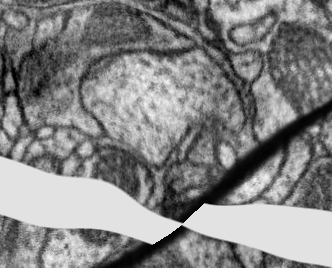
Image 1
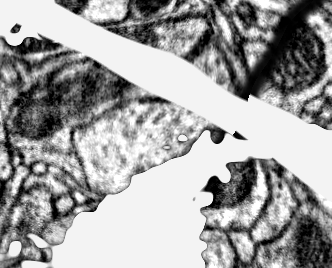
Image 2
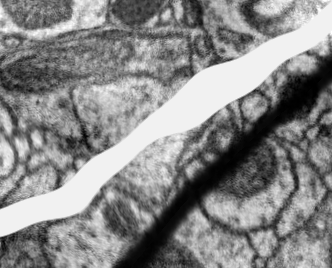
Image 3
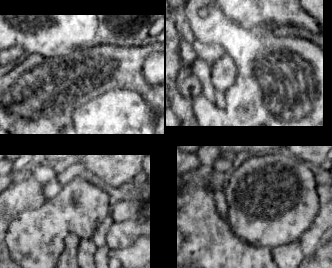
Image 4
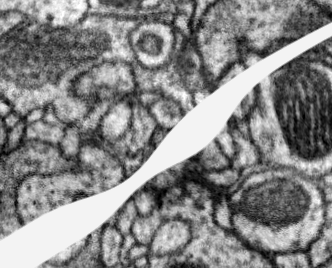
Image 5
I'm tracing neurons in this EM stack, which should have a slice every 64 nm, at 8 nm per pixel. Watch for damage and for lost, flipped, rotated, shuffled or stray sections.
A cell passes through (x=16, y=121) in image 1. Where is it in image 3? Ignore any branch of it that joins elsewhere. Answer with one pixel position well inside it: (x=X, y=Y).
(x=3, y=161)

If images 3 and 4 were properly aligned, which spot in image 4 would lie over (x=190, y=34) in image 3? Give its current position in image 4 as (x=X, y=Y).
(x=174, y=22)

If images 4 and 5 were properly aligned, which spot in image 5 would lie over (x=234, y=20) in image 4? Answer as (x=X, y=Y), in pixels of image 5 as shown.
(x=240, y=23)

